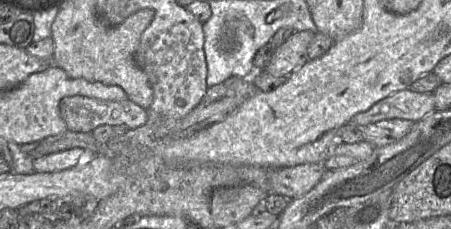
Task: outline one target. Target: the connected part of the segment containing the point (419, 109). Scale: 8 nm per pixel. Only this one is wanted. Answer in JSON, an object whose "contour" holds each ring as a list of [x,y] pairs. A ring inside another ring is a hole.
{"contour":[[[401,90],[378,101],[367,111],[356,114],[349,124],[364,127],[388,119],[404,119],[416,123],[434,111],[432,93]]]}

